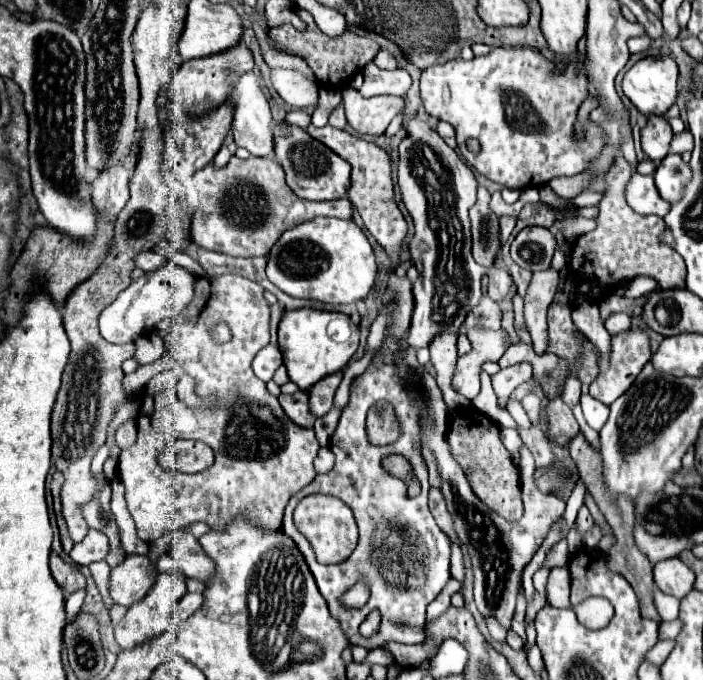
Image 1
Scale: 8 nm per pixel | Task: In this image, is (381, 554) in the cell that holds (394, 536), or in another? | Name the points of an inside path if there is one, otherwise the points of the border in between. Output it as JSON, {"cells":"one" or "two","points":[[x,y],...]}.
{"cells":"one","points":[[385,546]]}

